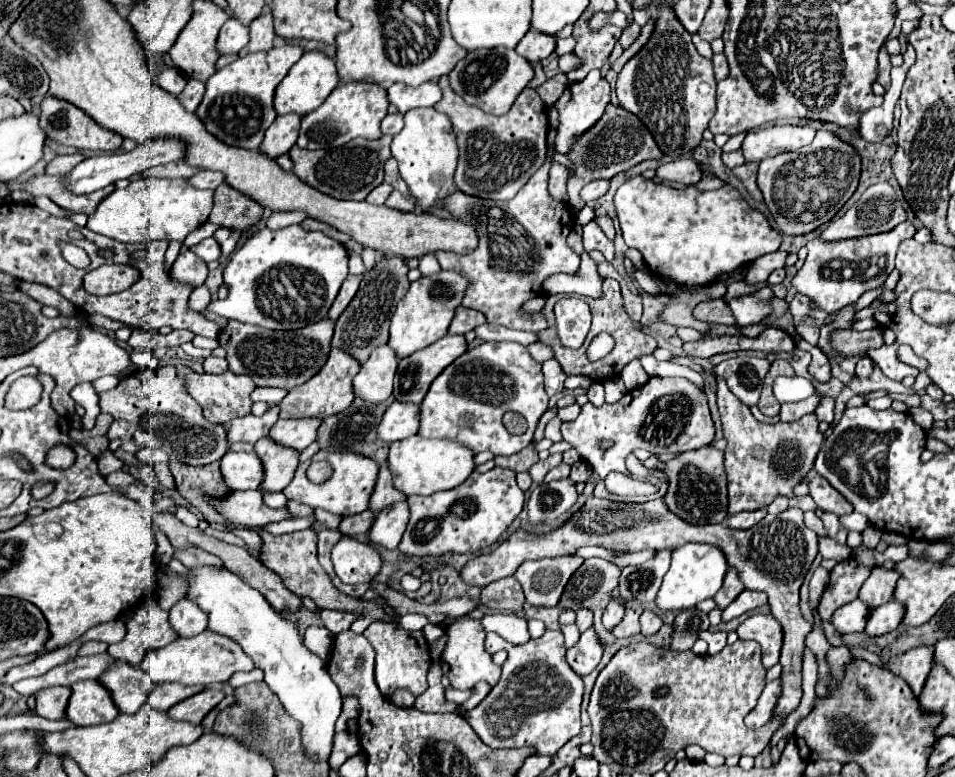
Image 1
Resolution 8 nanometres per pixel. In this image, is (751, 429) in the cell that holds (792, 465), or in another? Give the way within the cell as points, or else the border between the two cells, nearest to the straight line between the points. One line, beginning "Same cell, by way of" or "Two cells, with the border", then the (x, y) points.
Same cell, by way of (771, 450)

